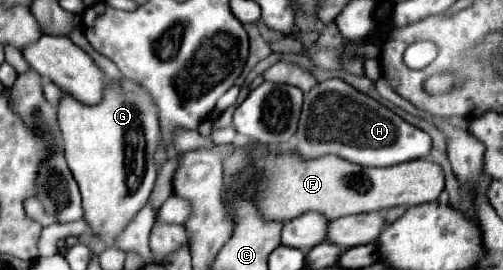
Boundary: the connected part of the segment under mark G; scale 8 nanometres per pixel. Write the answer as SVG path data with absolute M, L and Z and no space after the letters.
M109 82L105 86L103 100L97 106L85 106L63 92L61 102L57 106L57 122L63 136L67 166L75 182L79 184L79 190L83 196L85 220L93 228L95 236L111 242L133 220L133 216L147 204L153 182L157 178L157 166L153 158L159 144L157 108L141 86L137 84L115 86Z

